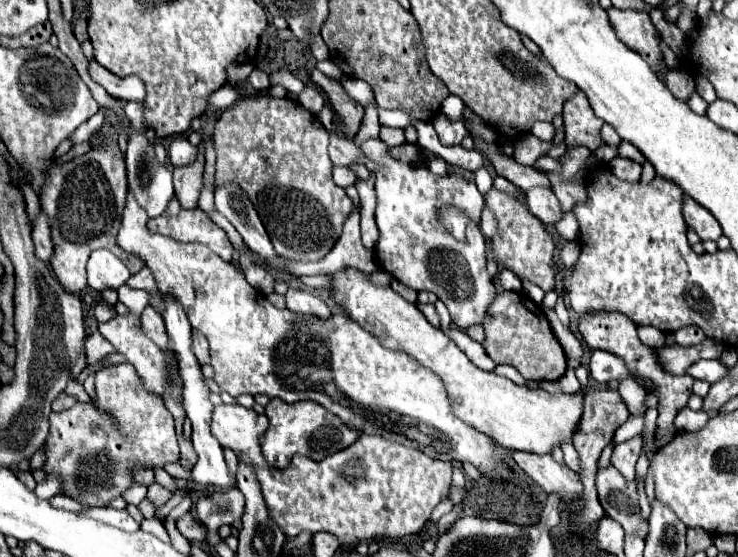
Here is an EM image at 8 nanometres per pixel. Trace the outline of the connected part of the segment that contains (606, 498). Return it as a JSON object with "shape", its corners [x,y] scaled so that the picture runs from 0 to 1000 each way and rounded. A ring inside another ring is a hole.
{"shape":[[[828,835],[809,846],[806,867],[812,903],[817,907],[820,921],[844,946],[847,961],[866,961],[869,968],[874,968],[877,935],[860,932],[866,925],[860,864],[847,864],[847,856]]]}

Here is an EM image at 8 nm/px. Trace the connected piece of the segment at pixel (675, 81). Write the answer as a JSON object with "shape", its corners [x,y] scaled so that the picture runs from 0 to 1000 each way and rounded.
{"shape":[[[909,124],[901,131],[898,149],[904,153],[904,160],[912,167],[912,174],[931,181],[934,171],[942,163],[942,145],[934,131],[925,131],[920,124]]]}

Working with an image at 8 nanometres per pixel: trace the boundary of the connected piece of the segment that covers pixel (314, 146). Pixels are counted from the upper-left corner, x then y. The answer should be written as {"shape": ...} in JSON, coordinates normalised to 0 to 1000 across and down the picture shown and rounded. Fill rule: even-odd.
{"shape":[[[389,174],[327,178],[297,206],[289,235],[289,257],[294,278],[289,336],[294,339],[305,329],[321,329],[335,346],[381,461],[394,469],[432,469],[449,451],[462,422],[467,393],[478,379],[478,361],[470,354],[467,339],[451,329],[451,296],[443,278],[446,239],[424,203],[413,199],[413,192],[408,192],[400,178]]]}

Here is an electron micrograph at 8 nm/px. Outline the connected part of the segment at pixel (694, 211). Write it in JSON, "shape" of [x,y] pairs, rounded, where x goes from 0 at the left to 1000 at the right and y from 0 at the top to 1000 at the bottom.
{"shape":[[[931,350],[925,354],[925,393],[931,408],[936,408],[953,433],[955,429],[972,433],[977,425],[977,408],[972,393],[955,372],[950,372],[944,361],[939,361]]]}

